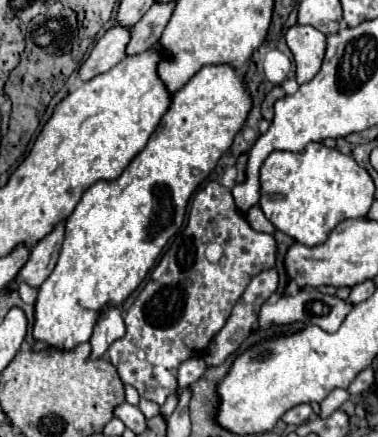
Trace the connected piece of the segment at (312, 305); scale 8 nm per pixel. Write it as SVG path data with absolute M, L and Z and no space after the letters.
M304 287L300 289L298 295L284 295L280 297L276 303L264 303L262 309L260 309L260 315L258 315L258 325L256 325L256 331L262 331L262 329L270 329L274 325L278 327L284 327L284 325L292 325L292 323L304 323L304 325L318 325L320 329L328 331L328 333L334 333L342 321L346 319L346 315L350 313L350 305L338 297L332 297L332 295L326 295L326 293L320 293L318 289L314 287Z

